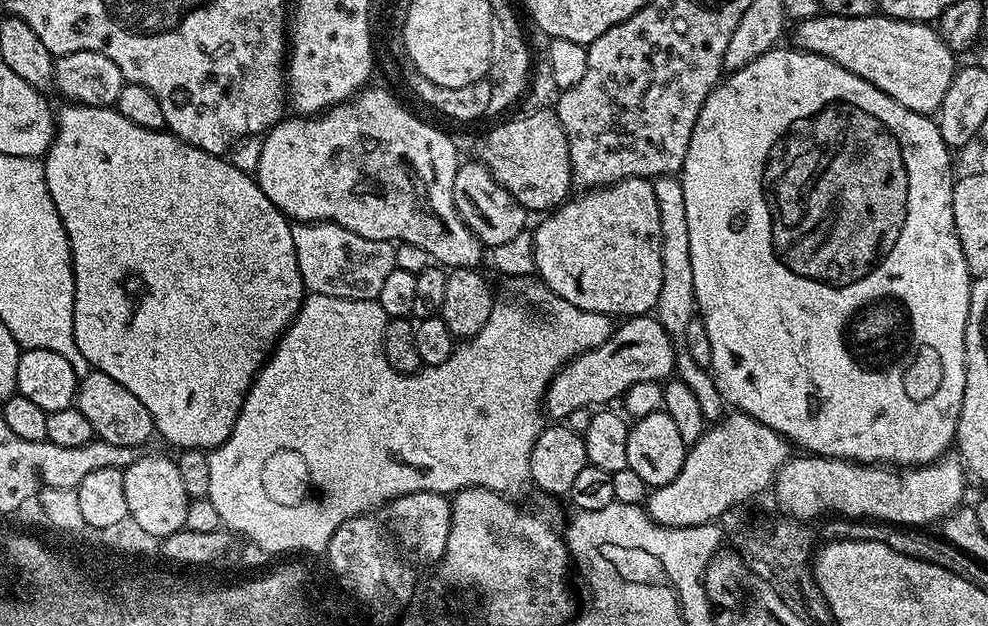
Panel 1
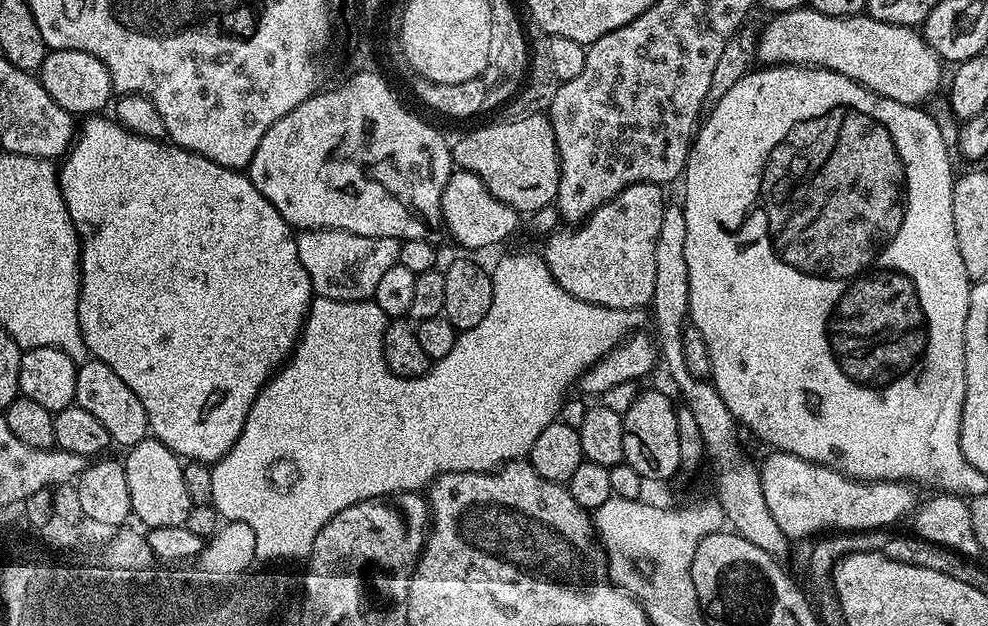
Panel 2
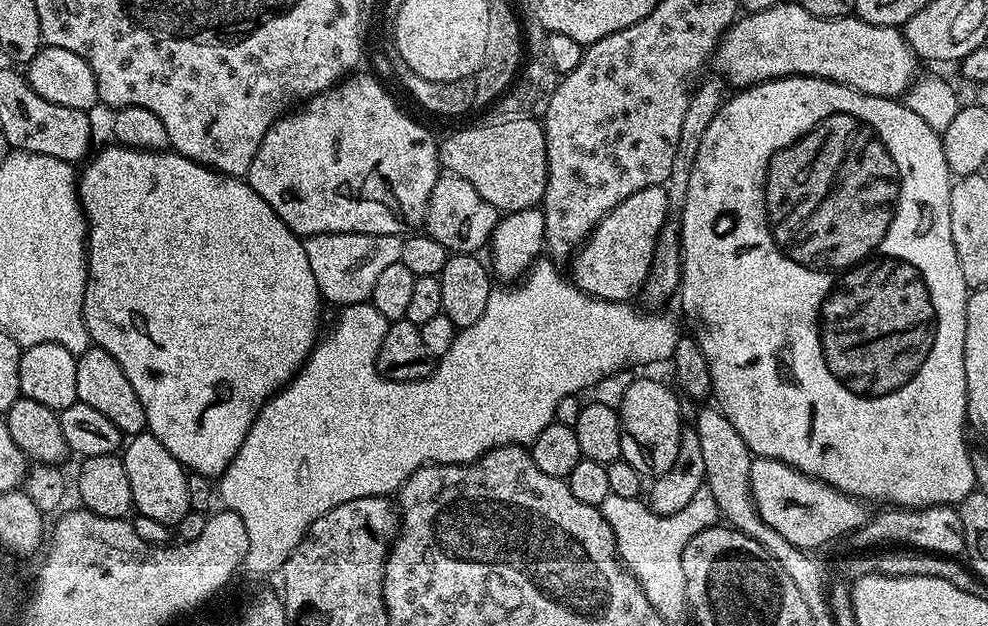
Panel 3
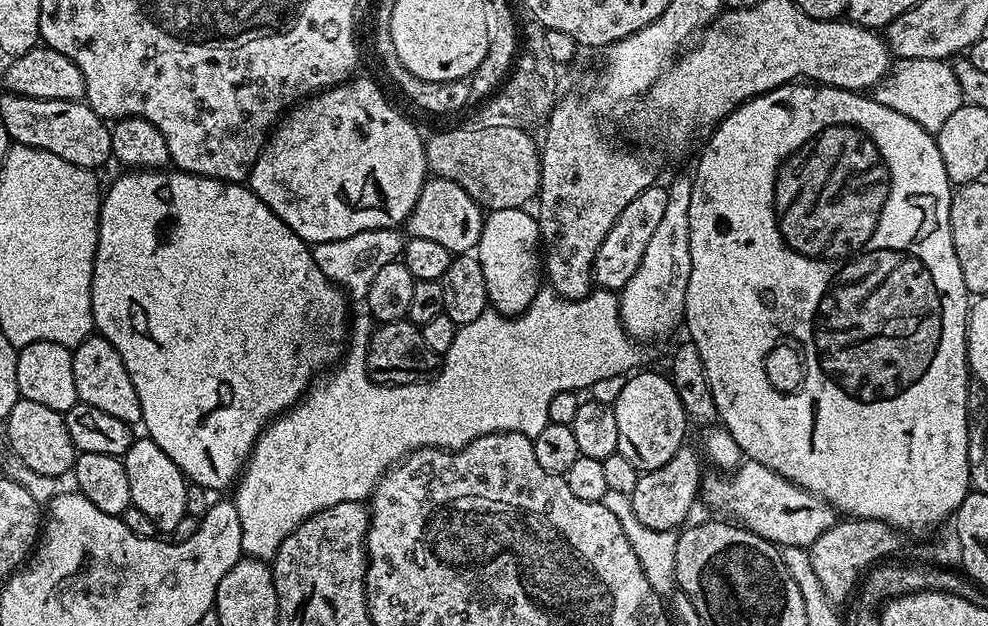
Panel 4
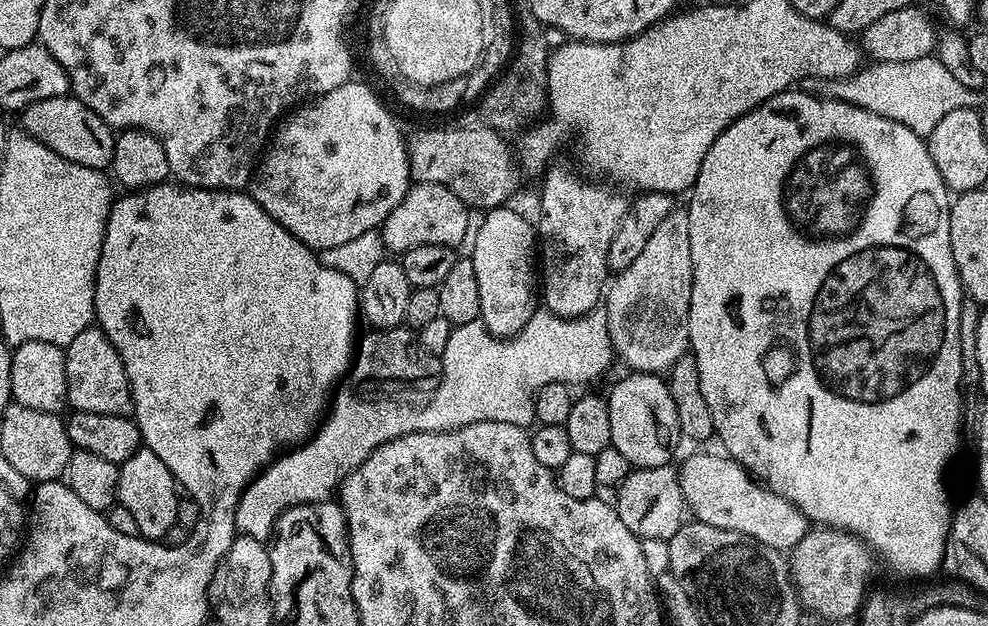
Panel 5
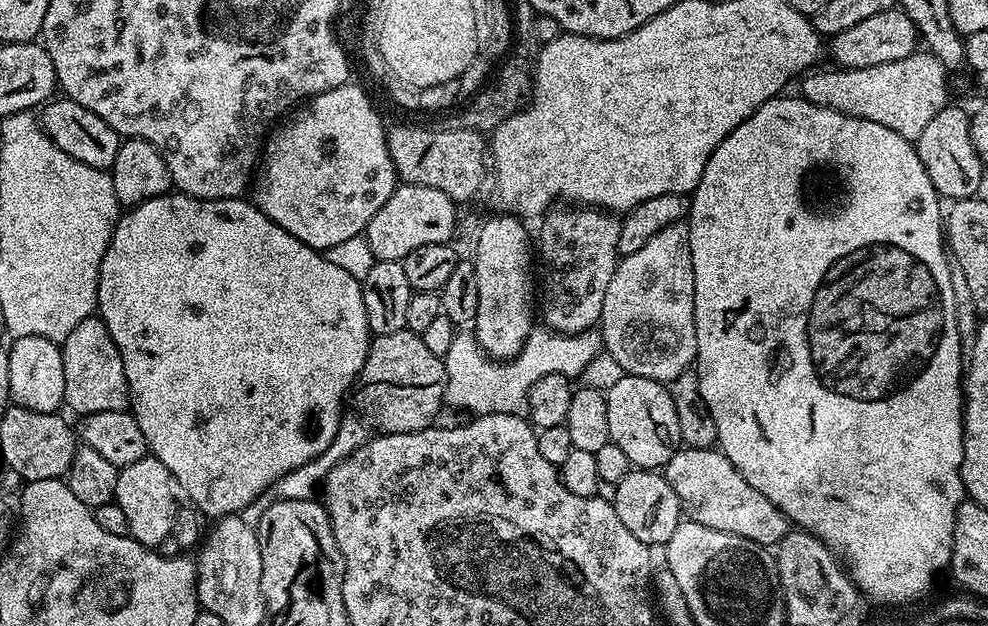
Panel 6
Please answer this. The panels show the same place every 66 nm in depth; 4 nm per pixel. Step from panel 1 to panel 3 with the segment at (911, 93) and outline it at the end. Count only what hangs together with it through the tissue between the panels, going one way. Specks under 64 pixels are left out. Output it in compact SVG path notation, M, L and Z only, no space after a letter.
M782 2L778 6L770 6L770 10L741 15L717 44L714 64L720 67L719 75L728 76L736 90L783 76L817 76L823 80L845 84L854 90L865 92L868 96L900 98L918 75L918 57L906 42L900 28L870 26L870 22L862 22L855 14L823 20L810 14L810 10L802 10L802 6L795 2Z

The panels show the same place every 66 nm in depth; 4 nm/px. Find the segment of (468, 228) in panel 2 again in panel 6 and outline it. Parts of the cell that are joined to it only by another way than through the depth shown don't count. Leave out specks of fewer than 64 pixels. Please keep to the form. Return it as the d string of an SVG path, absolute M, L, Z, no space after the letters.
M397 183L394 194L374 214L368 223L366 239L376 260L398 260L403 262L410 250L418 250L418 246L434 246L449 243L456 232L457 201L451 200L442 190L434 190L434 186L418 186L417 184Z

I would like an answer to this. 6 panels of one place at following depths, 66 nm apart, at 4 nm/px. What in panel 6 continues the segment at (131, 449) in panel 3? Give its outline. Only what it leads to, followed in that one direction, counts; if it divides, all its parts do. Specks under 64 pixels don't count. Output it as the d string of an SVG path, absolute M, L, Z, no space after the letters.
M151 454L138 458L138 462L130 462L130 466L119 469L116 473L115 504L122 506L122 514L126 514L128 535L145 548L156 549L162 538L172 534L175 512L178 507L177 489L174 477L158 456Z

